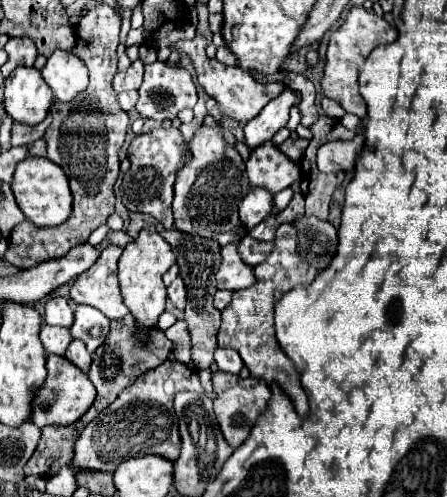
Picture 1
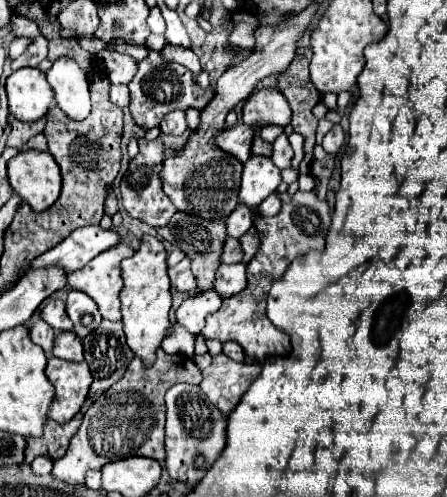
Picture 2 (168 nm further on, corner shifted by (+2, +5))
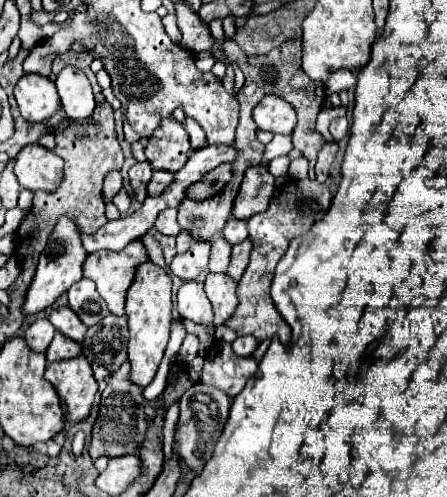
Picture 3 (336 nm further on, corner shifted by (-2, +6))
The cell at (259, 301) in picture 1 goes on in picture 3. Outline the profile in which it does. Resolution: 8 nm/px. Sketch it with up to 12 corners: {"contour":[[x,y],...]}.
{"contour":[[289,179],[253,215],[249,265],[227,325],[257,341],[291,329],[269,285],[289,241],[331,205],[331,191]]}

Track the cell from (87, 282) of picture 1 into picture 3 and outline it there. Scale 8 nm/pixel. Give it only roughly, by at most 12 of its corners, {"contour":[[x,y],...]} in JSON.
{"contour":[[141,241],[123,251],[91,253],[83,277],[97,285],[113,315],[123,315]]}

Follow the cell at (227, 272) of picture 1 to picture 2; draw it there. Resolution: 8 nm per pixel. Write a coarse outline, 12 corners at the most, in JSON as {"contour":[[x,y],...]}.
{"contour":[[221,264],[213,290],[223,298],[247,286],[245,264]]}

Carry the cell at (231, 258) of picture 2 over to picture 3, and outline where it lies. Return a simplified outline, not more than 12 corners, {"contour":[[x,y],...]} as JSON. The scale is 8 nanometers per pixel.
{"contour":[[217,237],[209,253],[209,271],[225,273],[231,245]]}

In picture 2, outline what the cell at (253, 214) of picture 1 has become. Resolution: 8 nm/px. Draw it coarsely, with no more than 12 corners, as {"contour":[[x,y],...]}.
{"contour":[[249,206],[227,218],[227,234],[241,238],[253,224]]}

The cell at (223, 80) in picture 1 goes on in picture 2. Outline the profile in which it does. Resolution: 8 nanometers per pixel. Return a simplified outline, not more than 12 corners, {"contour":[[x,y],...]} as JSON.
{"contour":[[259,88],[243,104],[243,122],[287,126],[291,108],[279,90]]}

